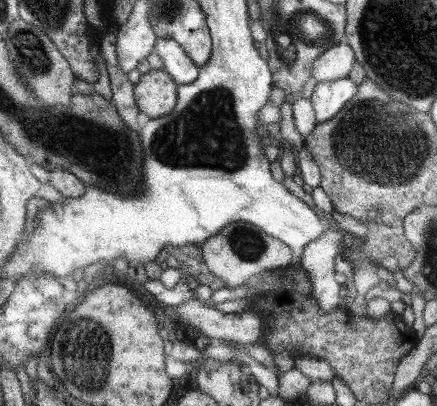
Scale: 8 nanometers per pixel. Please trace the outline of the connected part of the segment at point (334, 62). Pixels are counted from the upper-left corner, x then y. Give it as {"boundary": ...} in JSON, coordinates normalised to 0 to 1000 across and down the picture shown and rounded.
{"boundary":[[[789,101],[771,106],[721,148],[712,170],[714,190],[725,204],[792,192],[812,153],[808,121]]]}

